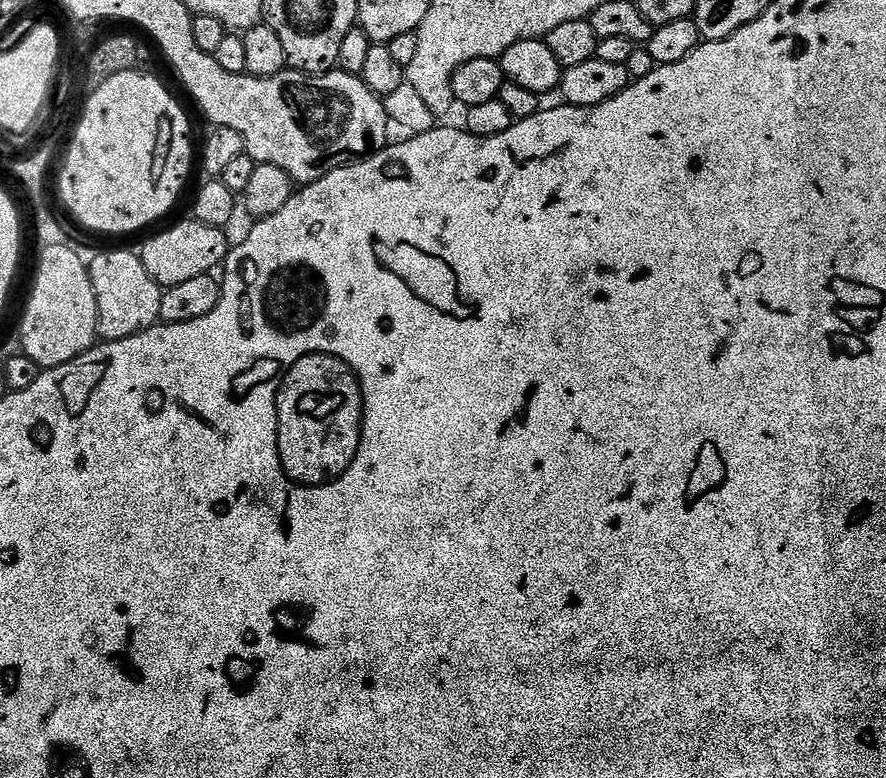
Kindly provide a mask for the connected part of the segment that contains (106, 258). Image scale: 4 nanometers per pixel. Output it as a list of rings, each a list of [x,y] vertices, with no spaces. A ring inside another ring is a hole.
[[[100,252],[88,264],[100,315],[99,335],[105,341],[121,340],[153,327],[160,319],[161,285],[133,252]]]

